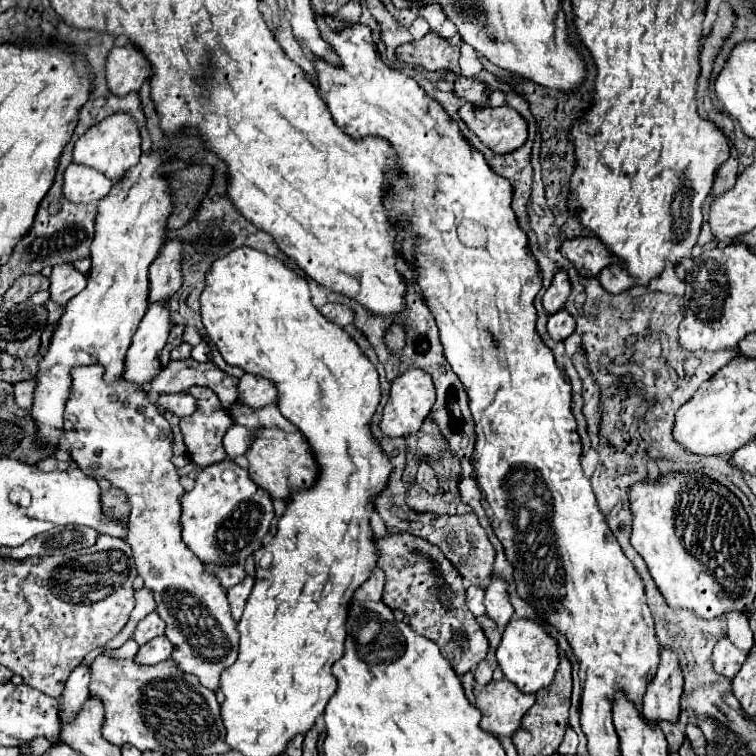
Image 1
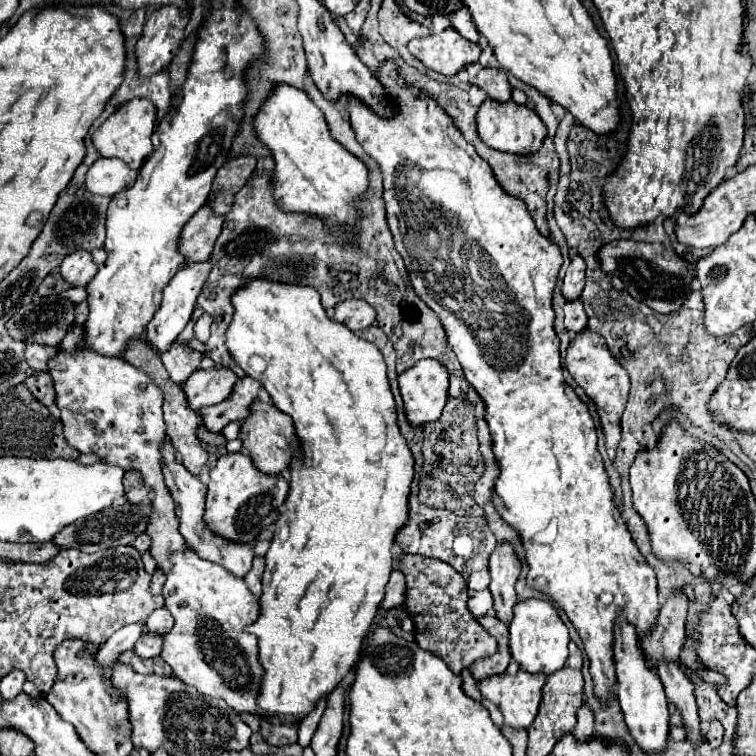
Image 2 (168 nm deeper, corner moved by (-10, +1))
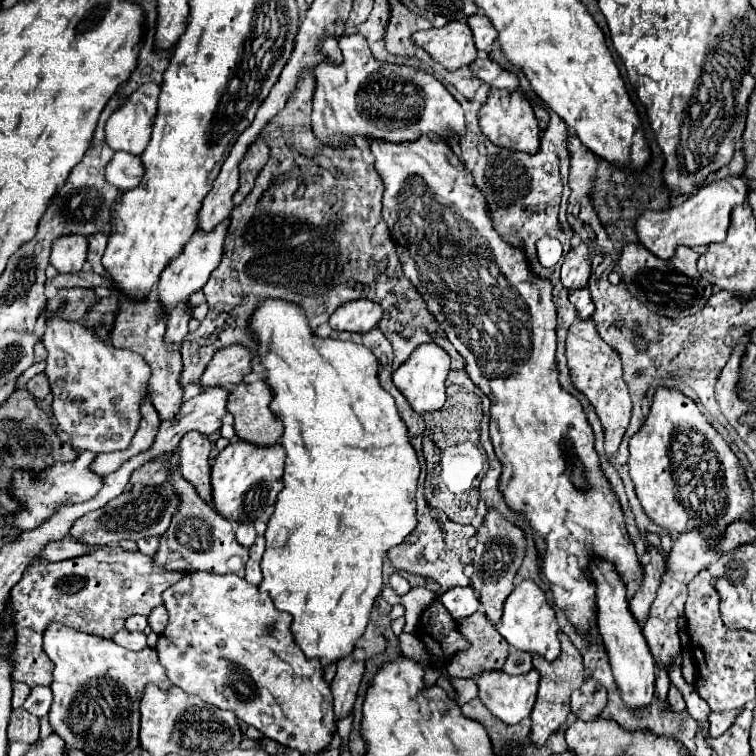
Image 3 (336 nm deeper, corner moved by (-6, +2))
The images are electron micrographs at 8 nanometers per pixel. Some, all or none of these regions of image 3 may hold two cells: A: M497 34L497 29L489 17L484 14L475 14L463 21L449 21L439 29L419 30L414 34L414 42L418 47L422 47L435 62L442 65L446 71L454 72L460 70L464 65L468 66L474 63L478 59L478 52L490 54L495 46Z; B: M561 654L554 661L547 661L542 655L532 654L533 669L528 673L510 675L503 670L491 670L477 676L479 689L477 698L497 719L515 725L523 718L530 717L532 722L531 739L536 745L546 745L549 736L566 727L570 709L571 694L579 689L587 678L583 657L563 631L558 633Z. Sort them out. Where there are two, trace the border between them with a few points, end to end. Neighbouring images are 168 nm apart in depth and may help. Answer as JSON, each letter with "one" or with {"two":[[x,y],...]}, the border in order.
{"A":{"two":[[466,20],[472,36],[478,51]]},"B":{"two":[[534,668],[539,674],[539,682],[530,716]]}}

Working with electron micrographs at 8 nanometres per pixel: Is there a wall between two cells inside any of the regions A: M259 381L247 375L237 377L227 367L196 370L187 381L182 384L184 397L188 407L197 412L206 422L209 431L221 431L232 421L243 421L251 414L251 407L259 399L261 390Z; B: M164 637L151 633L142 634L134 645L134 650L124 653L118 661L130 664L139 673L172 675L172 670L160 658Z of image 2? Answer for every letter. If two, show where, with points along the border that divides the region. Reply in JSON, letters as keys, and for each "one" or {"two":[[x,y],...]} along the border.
{"A":{"two":[[238,377],[227,397],[213,405],[207,405],[197,412]]},"B":{"two":[[134,650],[134,653],[142,658],[159,657]]}}

